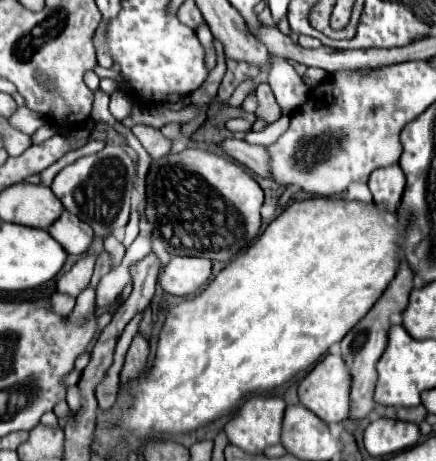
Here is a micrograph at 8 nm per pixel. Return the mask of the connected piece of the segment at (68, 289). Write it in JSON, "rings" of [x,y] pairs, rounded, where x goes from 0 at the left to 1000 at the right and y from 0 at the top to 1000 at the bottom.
{"rings":[[[202,549],[197,557],[188,557],[156,592],[147,592],[147,597],[133,605],[133,631],[174,644],[174,640],[206,614],[216,570],[220,570],[220,553]]]}

